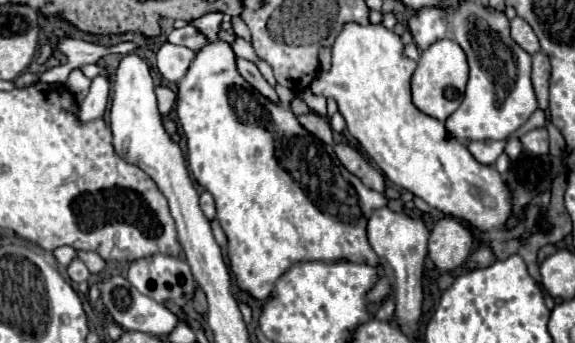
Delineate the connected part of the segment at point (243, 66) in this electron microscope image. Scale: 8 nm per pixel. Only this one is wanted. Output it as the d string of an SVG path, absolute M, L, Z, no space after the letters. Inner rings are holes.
M235 58L235 62L237 62L239 74L241 74L253 88L257 88L261 94L265 94L265 98L277 102L277 92L267 84L267 80L261 76L259 68L257 68L253 62L249 62L249 60L245 60L245 58Z

